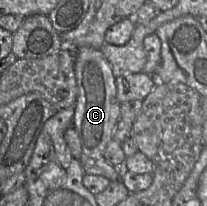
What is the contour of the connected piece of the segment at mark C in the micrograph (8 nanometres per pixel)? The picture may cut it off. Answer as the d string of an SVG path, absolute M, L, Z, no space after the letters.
M84 46L75 51L74 65L78 96L75 103L73 127L82 145L80 163L85 174L104 176L110 181L119 180L121 179L120 169L110 165L104 156L108 143L114 139L122 104L117 98L116 77L111 64L100 49Z

